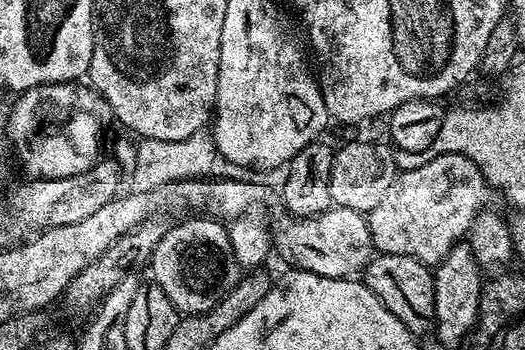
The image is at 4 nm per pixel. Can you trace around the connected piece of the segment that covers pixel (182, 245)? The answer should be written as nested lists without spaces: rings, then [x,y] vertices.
[[[212,217],[188,219],[185,223],[169,226],[167,233],[152,250],[150,268],[155,286],[161,287],[170,297],[177,312],[200,315],[214,309],[240,284],[242,268],[234,257],[228,228]]]

